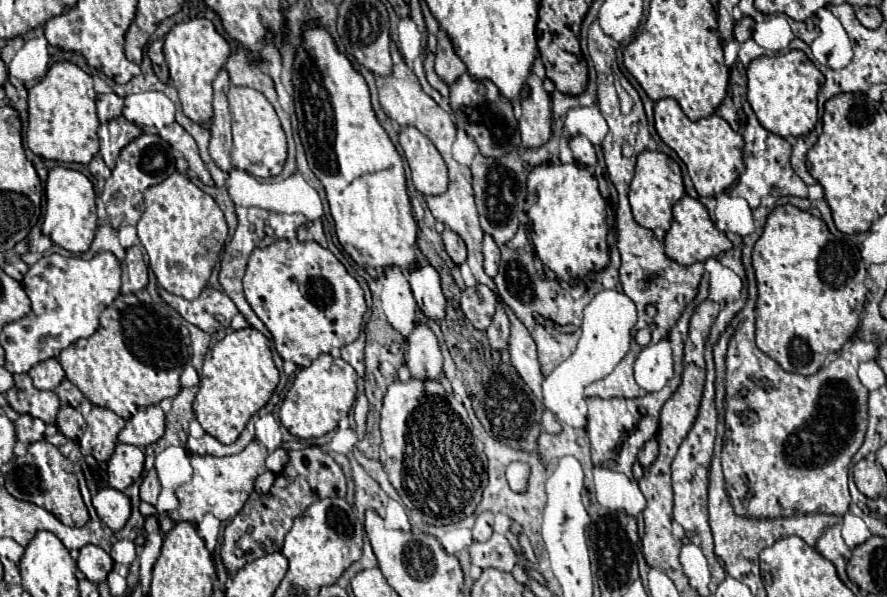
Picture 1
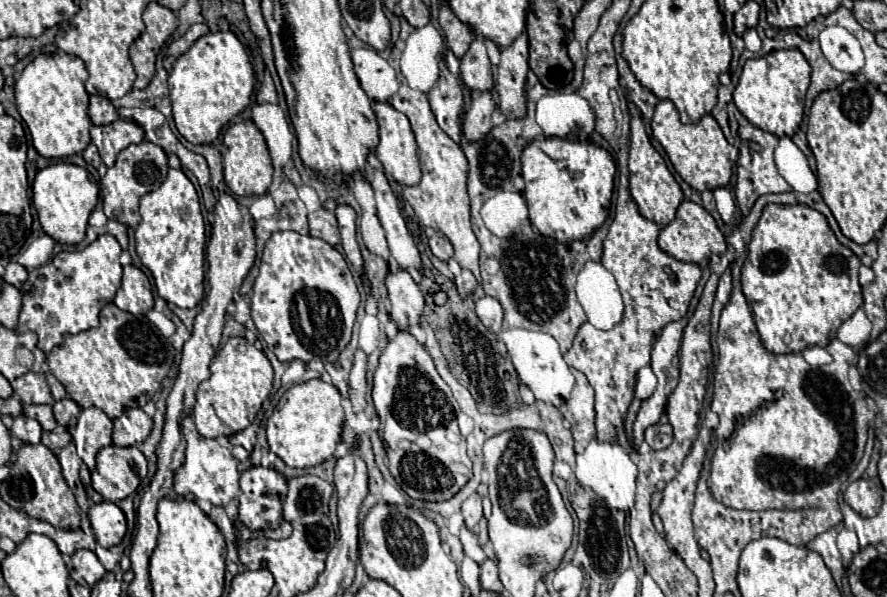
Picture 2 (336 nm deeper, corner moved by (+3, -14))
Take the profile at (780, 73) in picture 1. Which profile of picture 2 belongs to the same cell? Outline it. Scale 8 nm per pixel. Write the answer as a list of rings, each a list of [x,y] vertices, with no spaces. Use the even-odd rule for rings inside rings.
[[[798,49],[770,51],[764,57],[748,59],[734,91],[734,103],[740,113],[758,129],[776,137],[792,137],[804,117],[804,99],[810,85],[810,65]]]

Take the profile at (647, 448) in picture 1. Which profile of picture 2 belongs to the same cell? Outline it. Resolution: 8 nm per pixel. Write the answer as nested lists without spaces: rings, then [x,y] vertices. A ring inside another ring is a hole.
[[[656,423],[646,429],[646,443],[652,449],[664,449],[672,443],[672,427],[670,423]]]

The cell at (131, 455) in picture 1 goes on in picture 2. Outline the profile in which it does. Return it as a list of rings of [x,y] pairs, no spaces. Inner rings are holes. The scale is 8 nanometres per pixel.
[[[108,445],[108,447],[102,447],[102,451],[98,451],[96,455],[96,469],[92,471],[92,487],[106,501],[114,503],[132,495],[144,477],[146,477],[146,457],[138,447]]]

